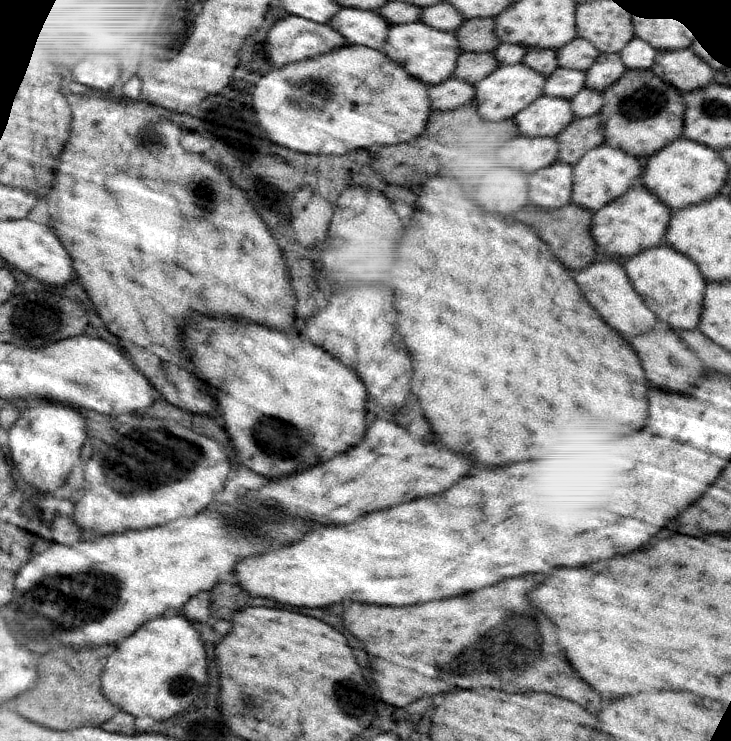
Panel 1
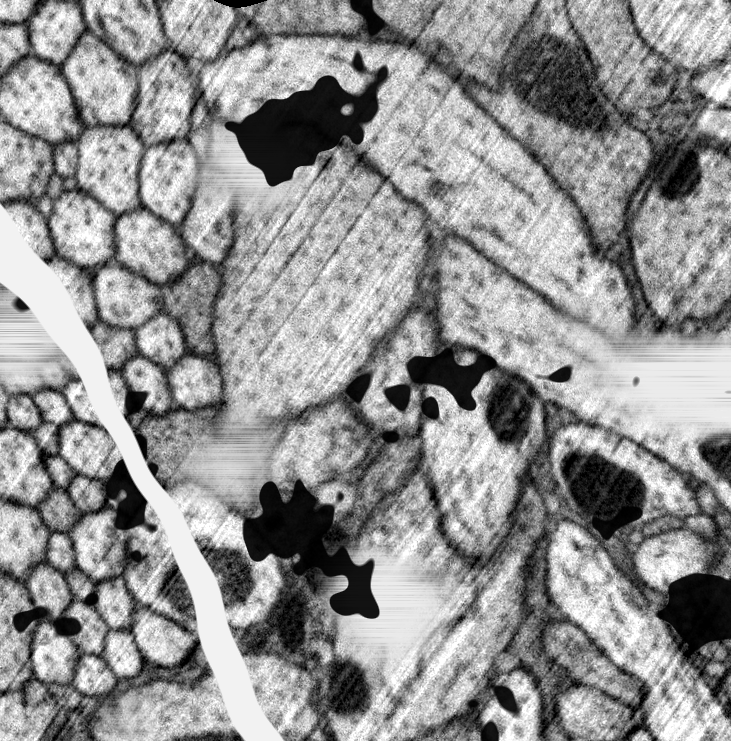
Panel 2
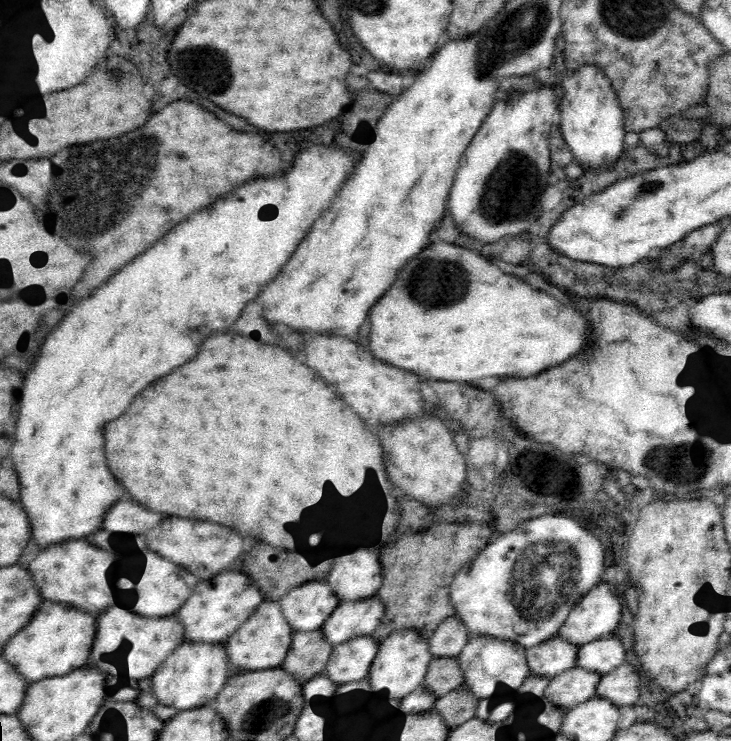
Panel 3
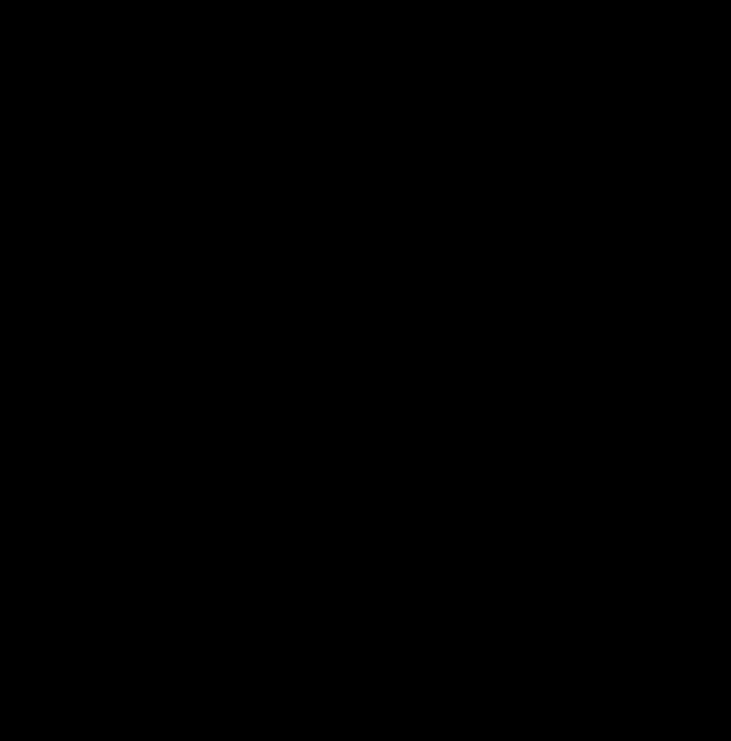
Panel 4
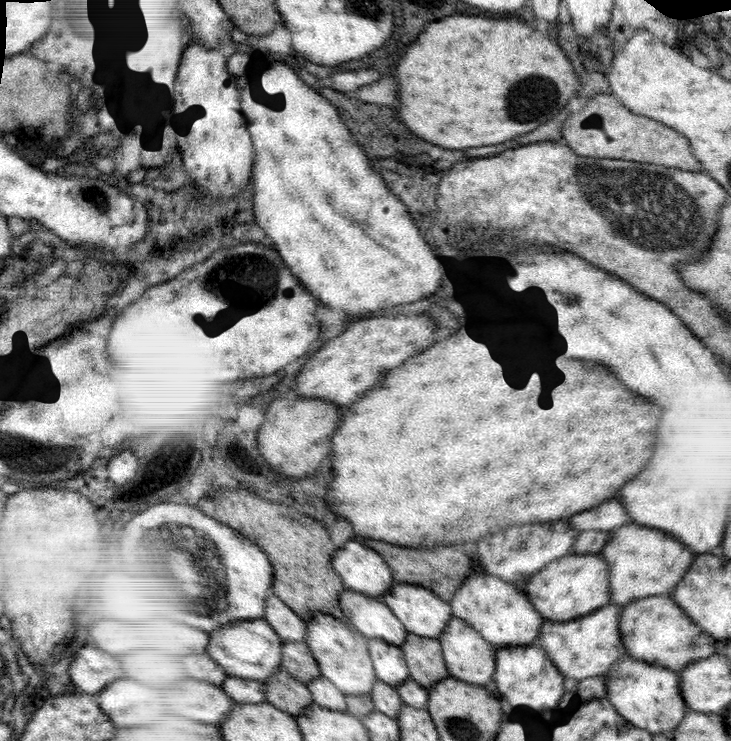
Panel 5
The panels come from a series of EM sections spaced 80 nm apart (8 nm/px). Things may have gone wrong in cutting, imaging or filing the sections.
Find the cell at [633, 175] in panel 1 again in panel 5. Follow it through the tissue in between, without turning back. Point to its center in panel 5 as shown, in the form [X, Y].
[465, 655]

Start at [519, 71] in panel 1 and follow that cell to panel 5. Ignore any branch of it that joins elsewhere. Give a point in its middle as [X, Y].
[342, 657]

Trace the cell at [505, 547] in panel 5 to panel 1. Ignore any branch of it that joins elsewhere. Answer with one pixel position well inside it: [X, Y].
[608, 288]

